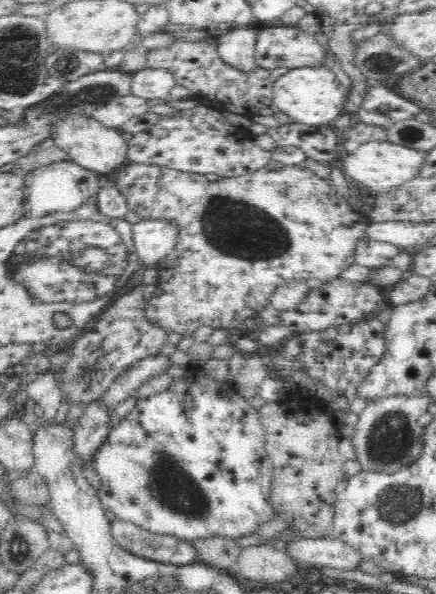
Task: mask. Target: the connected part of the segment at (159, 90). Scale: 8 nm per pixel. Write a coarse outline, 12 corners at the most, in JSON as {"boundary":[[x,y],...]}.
{"boundary":[[166,69],[133,71],[139,99],[169,100],[179,93]]}

